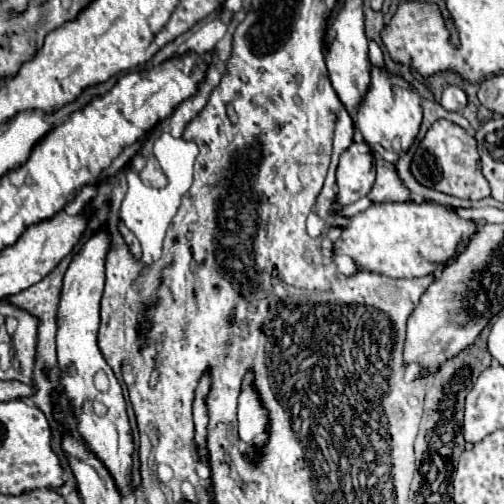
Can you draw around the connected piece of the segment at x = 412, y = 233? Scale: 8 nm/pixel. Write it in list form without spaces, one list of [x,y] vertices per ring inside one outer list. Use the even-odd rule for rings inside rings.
[[[383,202],[351,216],[341,238],[335,240],[333,252],[349,254],[359,270],[377,272],[391,278],[419,278],[439,274],[447,264],[457,260],[459,250],[477,230],[477,222],[461,218],[449,206],[431,202]]]

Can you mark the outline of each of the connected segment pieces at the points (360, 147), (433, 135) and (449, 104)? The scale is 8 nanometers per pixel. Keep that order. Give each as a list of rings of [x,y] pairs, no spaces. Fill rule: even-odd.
[[[353,142],[339,158],[337,166],[337,204],[347,206],[357,202],[361,196],[367,196],[375,182],[373,170],[373,152],[361,142]]]
[[[437,120],[421,140],[413,160],[411,160],[411,174],[415,180],[427,188],[435,188],[439,192],[467,198],[467,200],[481,200],[491,194],[489,182],[481,172],[479,166],[479,152],[477,142],[471,134],[467,134],[461,126],[449,120]]]
[[[449,84],[449,86],[443,88],[443,94],[441,94],[439,104],[445,110],[449,110],[449,112],[457,112],[457,110],[461,110],[461,108],[467,106],[467,94],[459,86],[451,86]]]

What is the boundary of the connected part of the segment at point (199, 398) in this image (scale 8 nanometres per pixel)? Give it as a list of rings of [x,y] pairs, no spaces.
[[[205,372],[199,380],[199,386],[195,390],[195,402],[193,402],[193,422],[195,422],[195,446],[199,460],[209,466],[209,450],[207,450],[207,426],[209,426],[209,416],[207,416],[207,394],[211,390],[211,374]]]

